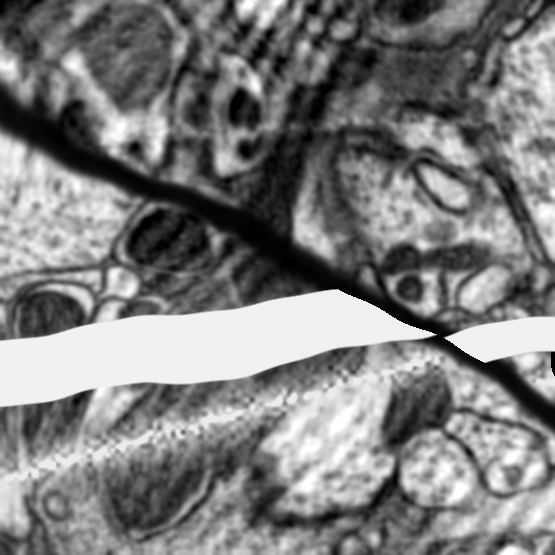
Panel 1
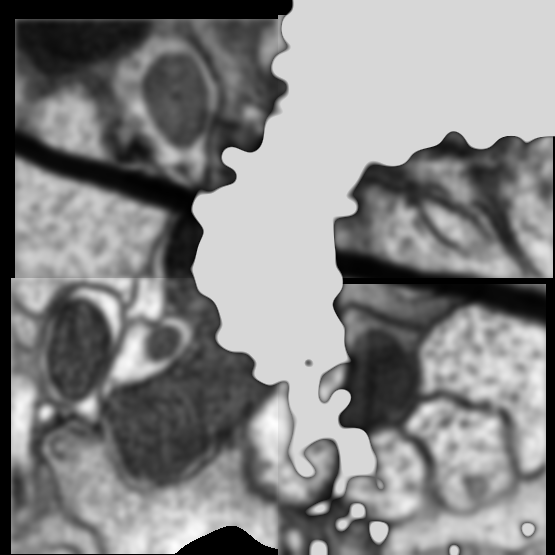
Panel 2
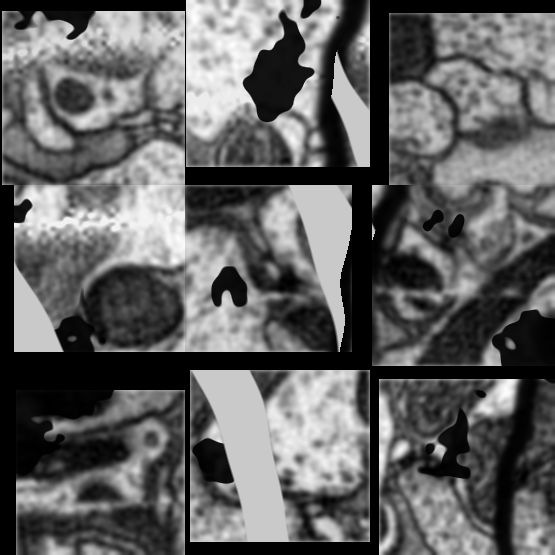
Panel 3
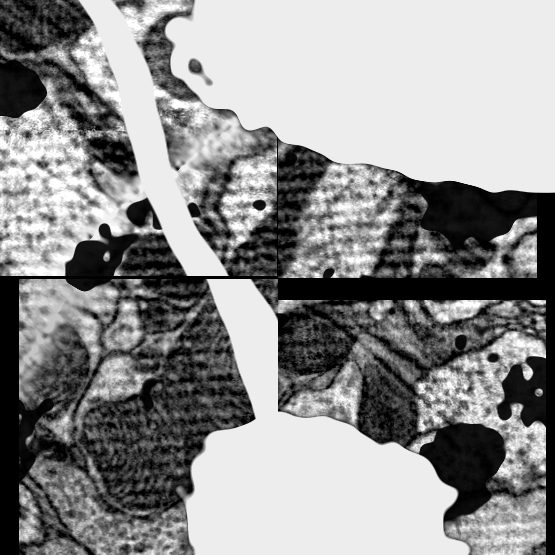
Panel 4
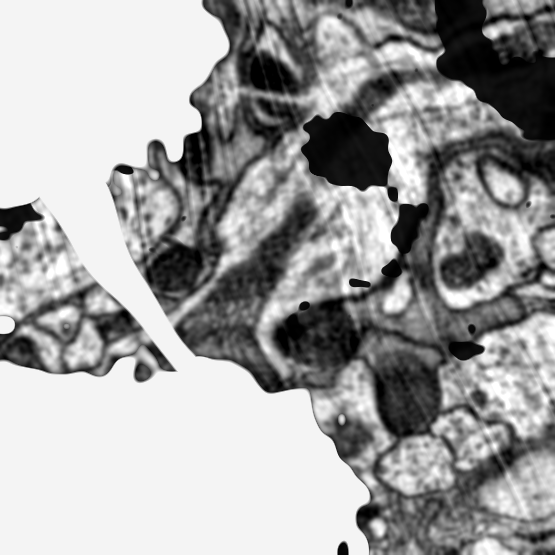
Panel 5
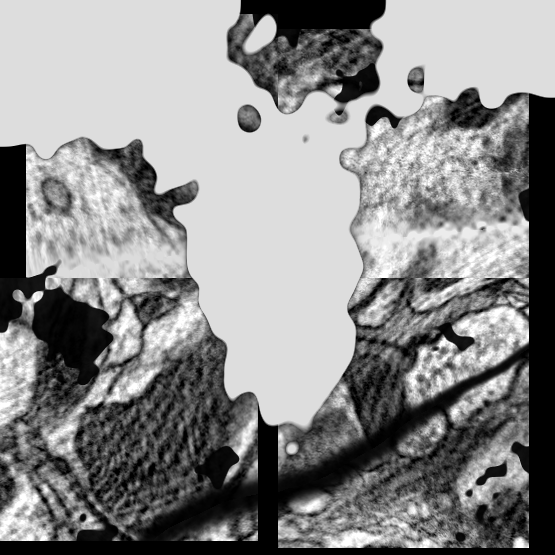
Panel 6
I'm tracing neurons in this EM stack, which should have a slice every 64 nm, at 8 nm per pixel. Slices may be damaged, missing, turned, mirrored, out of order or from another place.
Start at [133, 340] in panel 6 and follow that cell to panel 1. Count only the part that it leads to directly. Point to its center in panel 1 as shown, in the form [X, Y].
[124, 282]

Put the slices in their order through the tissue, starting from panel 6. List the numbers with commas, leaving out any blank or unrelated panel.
6, 5, 4, 3, 2, 1

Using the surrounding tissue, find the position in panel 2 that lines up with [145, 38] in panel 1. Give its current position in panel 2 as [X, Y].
[188, 92]

